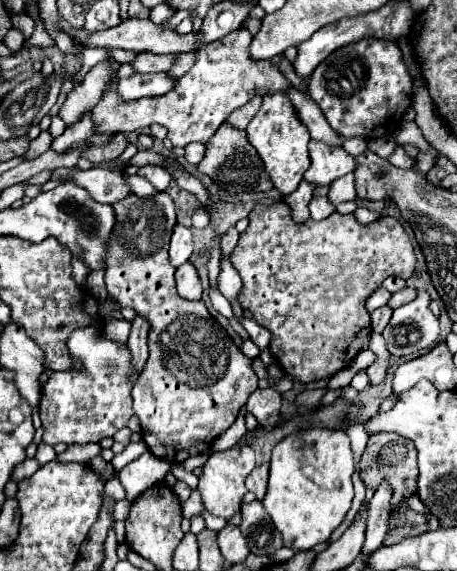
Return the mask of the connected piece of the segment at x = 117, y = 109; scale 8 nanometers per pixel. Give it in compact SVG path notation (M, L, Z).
M239 28L211 42L209 46L201 46L193 70L179 78L177 86L169 94L157 98L139 98L131 102L123 100L117 94L117 72L113 72L107 82L107 90L103 92L103 98L93 108L93 122L97 126L97 132L137 132L145 126L161 124L169 130L169 140L173 146L187 146L189 142L205 144L223 124L229 112L243 106L255 94L263 96L277 90L289 92L289 82L275 66L271 66L269 60L253 62L249 58L249 42L249 30Z

